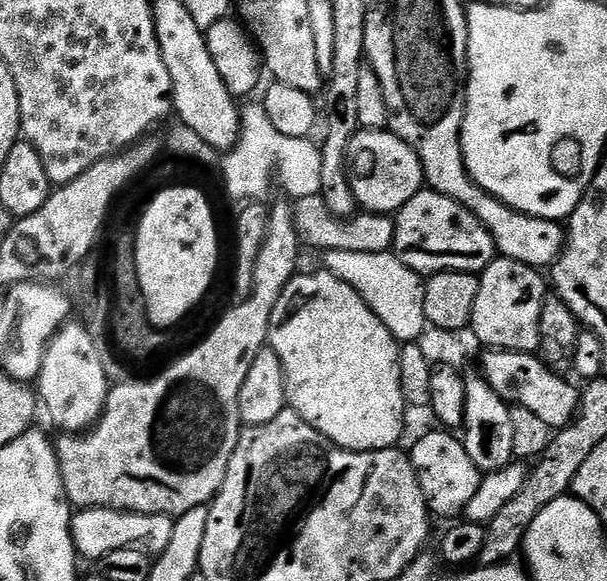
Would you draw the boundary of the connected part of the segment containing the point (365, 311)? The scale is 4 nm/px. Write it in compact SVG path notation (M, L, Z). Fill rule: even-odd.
M298 272L294 274L292 280L287 284L287 288L283 288L283 296L279 296L279 304L275 304L275 308L271 312L267 346L268 349L276 352L283 364L288 409L294 410L299 416L303 416L303 420L307 420L307 424L311 424L311 428L318 430L327 441L334 442L345 450L392 450L398 445L397 441L400 440L401 433L405 430L405 413L407 413L407 407L403 400L403 388L399 384L399 352L401 346L392 332L385 327L383 320L379 320L379 316L375 316L375 312L371 312L371 308L363 300L363 296L359 296L359 292L355 292L355 288L351 288L351 284L339 280L331 273L320 273L304 274L304 272Z

